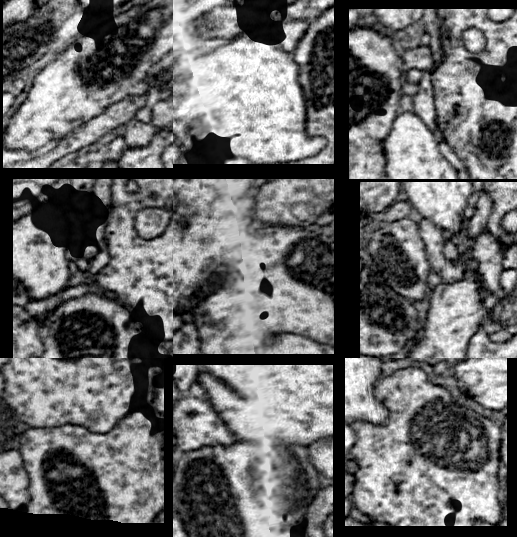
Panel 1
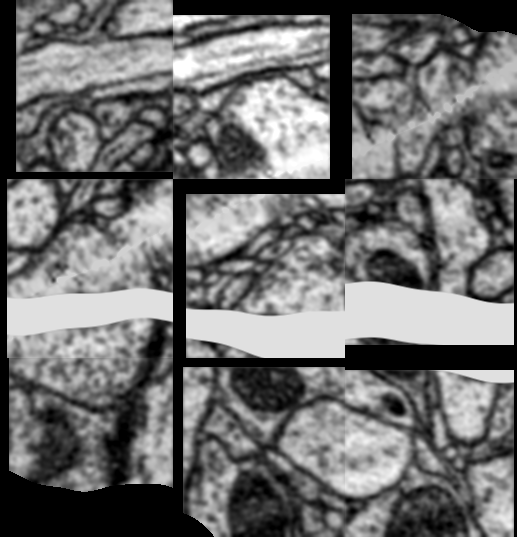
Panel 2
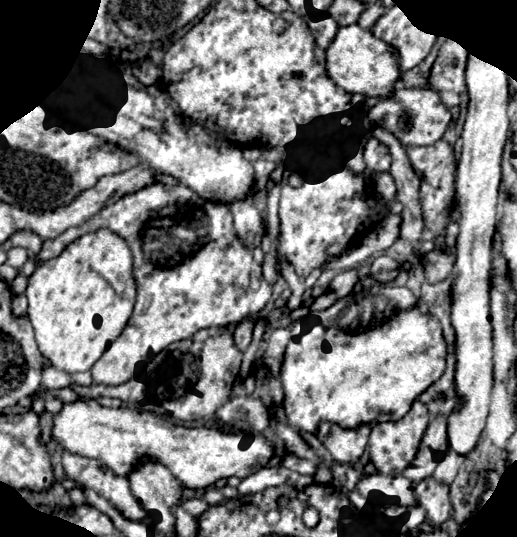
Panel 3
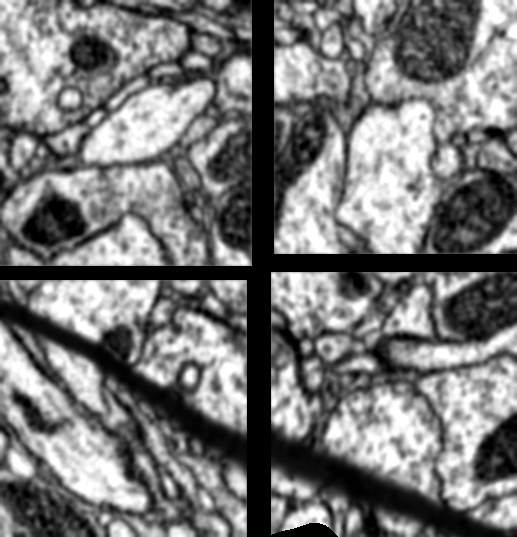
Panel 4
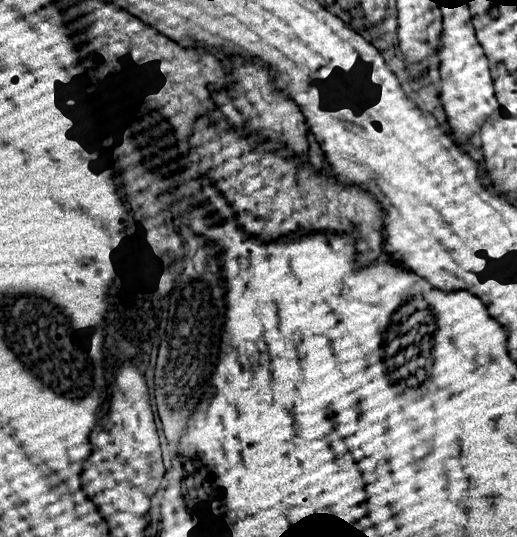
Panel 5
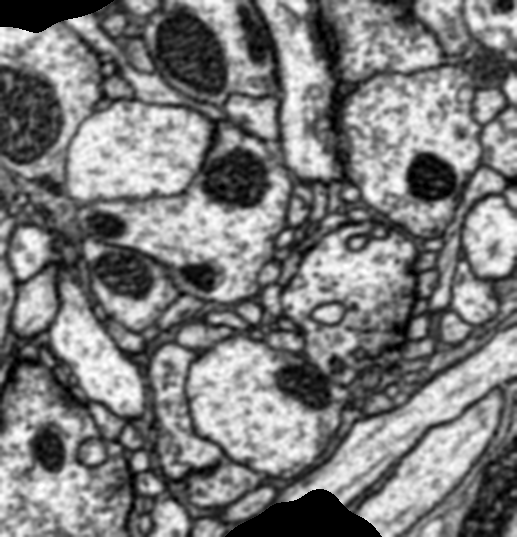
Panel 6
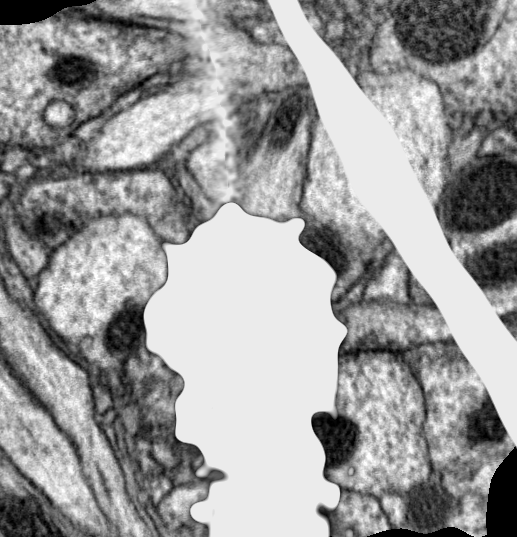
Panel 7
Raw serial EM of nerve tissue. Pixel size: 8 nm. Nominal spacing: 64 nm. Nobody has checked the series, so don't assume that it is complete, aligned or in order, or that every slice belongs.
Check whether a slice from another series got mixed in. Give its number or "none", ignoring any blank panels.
5

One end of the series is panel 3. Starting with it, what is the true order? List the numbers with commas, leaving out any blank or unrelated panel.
3, 2, 6, 7, 4, 1

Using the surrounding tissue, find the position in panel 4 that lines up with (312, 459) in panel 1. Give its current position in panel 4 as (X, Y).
(452, 179)

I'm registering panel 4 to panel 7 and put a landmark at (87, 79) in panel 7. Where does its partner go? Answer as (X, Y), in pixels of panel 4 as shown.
(99, 63)

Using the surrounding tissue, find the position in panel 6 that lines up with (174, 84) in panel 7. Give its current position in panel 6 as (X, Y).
(62, 353)

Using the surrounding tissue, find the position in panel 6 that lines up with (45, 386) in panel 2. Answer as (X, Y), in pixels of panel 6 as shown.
(426, 71)

